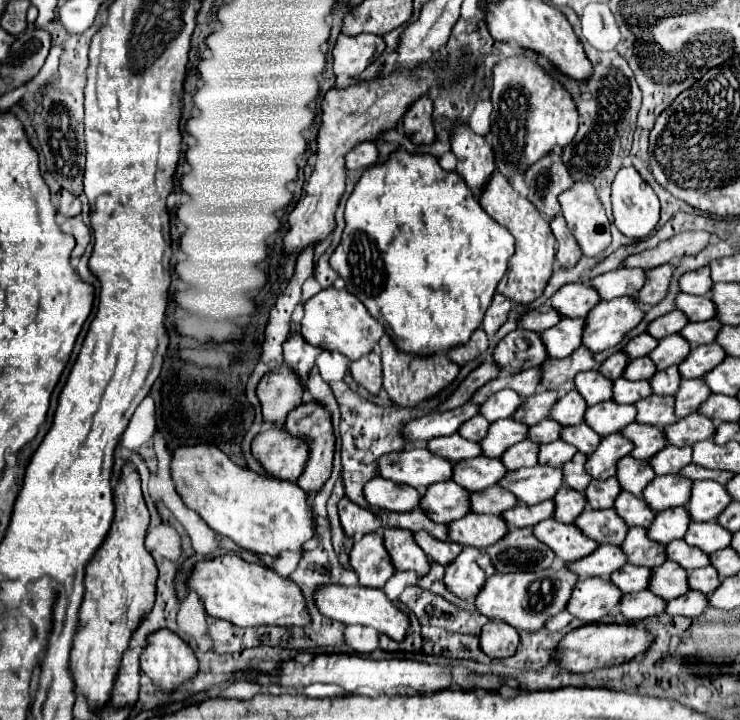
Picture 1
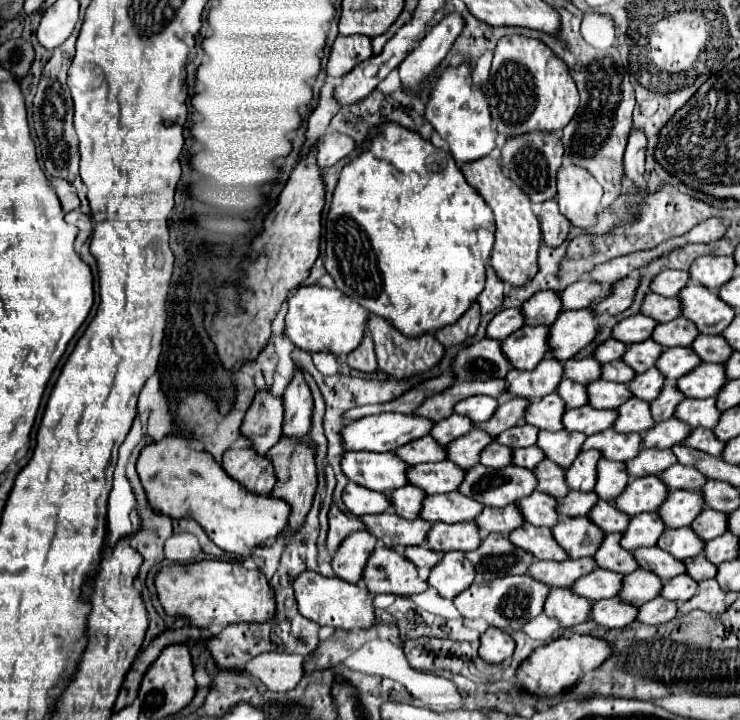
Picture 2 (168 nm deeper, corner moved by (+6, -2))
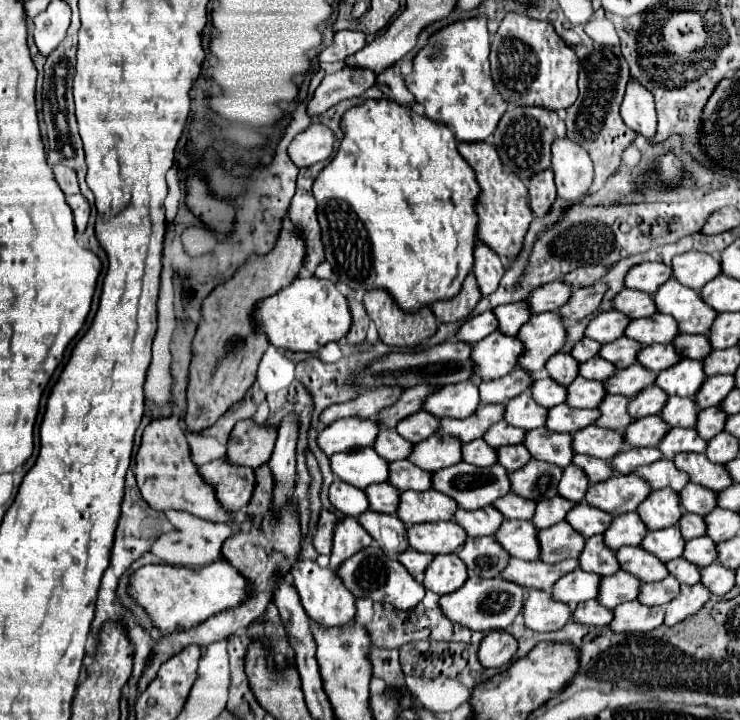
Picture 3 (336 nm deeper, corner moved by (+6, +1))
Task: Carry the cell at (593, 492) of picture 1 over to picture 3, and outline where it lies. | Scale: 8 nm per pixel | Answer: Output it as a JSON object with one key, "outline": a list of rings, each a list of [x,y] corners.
{"outline":[[[553,497],[553,499],[547,499],[547,501],[541,501],[537,505],[537,511],[535,511],[535,517],[533,517],[533,523],[537,529],[545,529],[545,527],[551,527],[559,521],[563,521],[567,517],[567,513],[575,507],[577,503],[569,501],[569,499],[563,499],[563,497]]]}

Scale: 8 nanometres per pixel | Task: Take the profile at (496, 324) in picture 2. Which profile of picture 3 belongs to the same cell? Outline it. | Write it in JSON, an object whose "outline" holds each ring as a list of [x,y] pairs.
{"outline":[[[485,311],[477,317],[471,317],[469,321],[465,321],[457,333],[459,341],[465,343],[477,343],[479,339],[485,339],[487,335],[491,335],[493,331],[497,331],[497,317],[493,311]]]}

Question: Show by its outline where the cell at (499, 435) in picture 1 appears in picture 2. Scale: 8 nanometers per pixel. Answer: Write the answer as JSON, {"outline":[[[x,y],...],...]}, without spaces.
{"outline":[[[473,428],[469,430],[467,434],[463,434],[461,438],[449,442],[449,446],[445,446],[445,452],[447,452],[447,460],[451,460],[453,464],[461,466],[461,468],[471,468],[475,464],[479,464],[479,454],[481,450],[493,442],[495,438]]]}

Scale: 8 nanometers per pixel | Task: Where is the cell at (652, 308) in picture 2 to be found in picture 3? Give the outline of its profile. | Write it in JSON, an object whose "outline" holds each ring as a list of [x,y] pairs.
{"outline":[[[625,289],[621,291],[615,299],[613,305],[617,311],[629,315],[631,319],[641,319],[641,317],[651,317],[657,313],[655,301],[649,293],[635,291],[635,289]]]}

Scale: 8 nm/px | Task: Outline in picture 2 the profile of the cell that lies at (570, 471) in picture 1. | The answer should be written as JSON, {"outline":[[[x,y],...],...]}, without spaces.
{"outline":[[[539,462],[537,468],[533,470],[533,474],[537,474],[537,490],[549,494],[555,500],[565,498],[565,494],[569,492],[567,484],[565,484],[565,470],[561,466],[555,466],[555,462]]]}

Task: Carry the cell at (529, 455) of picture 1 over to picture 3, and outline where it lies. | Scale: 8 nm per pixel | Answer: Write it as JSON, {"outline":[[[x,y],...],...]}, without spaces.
{"outline":[[[475,439],[463,445],[463,461],[473,463],[477,467],[487,467],[497,463],[497,449],[487,445],[483,439]]]}

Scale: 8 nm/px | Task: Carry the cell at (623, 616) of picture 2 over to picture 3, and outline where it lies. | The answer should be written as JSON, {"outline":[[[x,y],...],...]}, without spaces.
{"outline":[[[591,599],[591,601],[585,601],[585,603],[579,603],[575,607],[575,613],[573,613],[573,621],[577,623],[583,623],[583,625],[597,625],[597,627],[605,627],[613,621],[613,611],[603,607],[597,599]]]}

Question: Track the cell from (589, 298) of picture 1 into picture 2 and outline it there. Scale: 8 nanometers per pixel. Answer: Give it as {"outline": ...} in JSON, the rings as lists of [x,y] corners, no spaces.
{"outline":[[[551,290],[533,294],[521,306],[521,314],[525,314],[525,324],[527,326],[549,326],[551,322],[555,322],[559,312],[561,312],[559,294],[551,292]]]}

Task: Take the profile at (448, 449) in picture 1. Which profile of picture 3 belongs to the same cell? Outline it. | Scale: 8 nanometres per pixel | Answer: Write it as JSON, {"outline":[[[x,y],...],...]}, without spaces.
{"outline":[[[381,429],[381,435],[377,435],[377,443],[373,447],[387,461],[407,459],[413,451],[413,443],[403,439],[401,435],[397,435],[397,431],[391,429]]]}

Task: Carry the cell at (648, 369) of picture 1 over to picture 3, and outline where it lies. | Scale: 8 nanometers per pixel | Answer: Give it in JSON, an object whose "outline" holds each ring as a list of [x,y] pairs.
{"outline":[[[597,357],[597,359],[589,359],[581,365],[581,377],[585,379],[595,379],[595,381],[607,381],[611,375],[615,373],[613,363]]]}

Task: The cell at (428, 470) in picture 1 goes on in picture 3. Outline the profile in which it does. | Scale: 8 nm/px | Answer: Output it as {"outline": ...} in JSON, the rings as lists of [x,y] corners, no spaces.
{"outline":[[[373,447],[331,455],[331,469],[341,481],[355,481],[355,487],[359,489],[389,479],[389,461],[377,455]]]}

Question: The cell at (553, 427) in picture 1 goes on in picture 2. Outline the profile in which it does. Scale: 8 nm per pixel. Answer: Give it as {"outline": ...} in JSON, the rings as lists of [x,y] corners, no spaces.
{"outline":[[[513,426],[505,432],[501,432],[501,436],[495,438],[495,442],[501,442],[503,446],[509,448],[525,448],[525,446],[533,446],[537,442],[537,434],[539,430],[535,426]]]}

